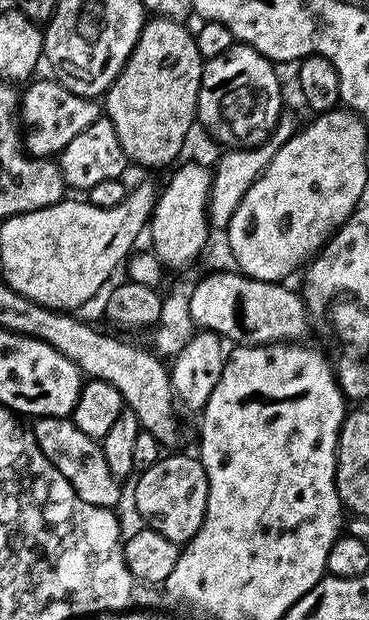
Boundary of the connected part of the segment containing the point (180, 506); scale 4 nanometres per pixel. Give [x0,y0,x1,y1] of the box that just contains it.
[134,454,208,545]

